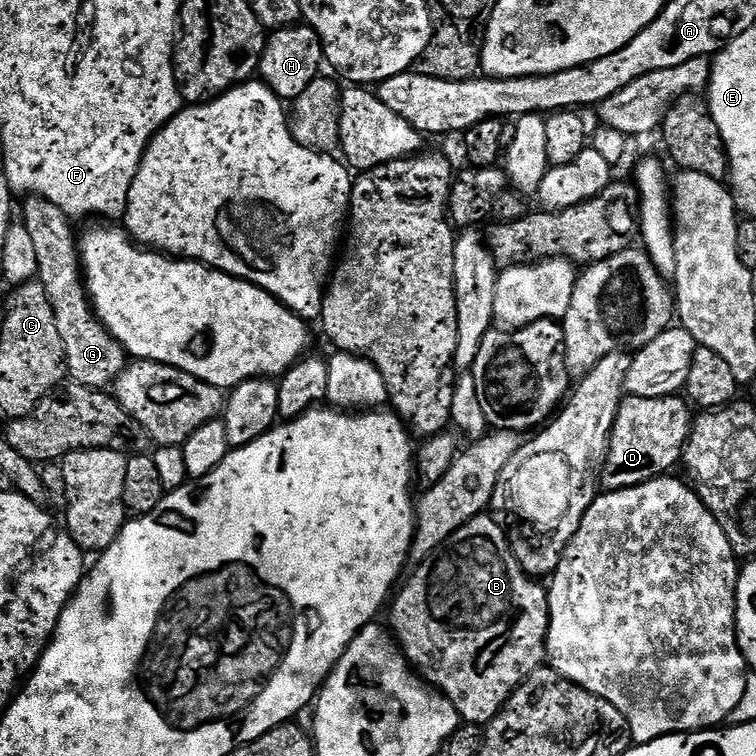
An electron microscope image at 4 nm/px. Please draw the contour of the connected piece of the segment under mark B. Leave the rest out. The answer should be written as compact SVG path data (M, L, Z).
M481 514L470 522L466 522L466 526L459 528L453 536L444 541L427 560L415 565L414 572L416 573L412 577L409 575L403 581L403 584L405 583L404 589L402 589L402 584L402 587L395 593L394 599L390 604L390 609L392 608L392 624L390 623L390 628L409 665L413 669L418 670L419 675L426 678L429 685L435 686L448 697L449 702L456 707L456 712L463 723L479 724L481 726L486 726L491 720L496 718L497 714L504 709L505 702L514 694L516 687L522 684L535 668L541 667L548 655L547 595L542 594L542 588L540 592L539 582L531 580L531 578L536 578L529 575L525 565L520 563L514 551L514 544L508 541L508 536L504 533L503 526L494 517L488 515Z

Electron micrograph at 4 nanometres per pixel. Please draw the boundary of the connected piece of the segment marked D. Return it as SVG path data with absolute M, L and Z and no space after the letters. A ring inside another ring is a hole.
M680 394L662 398L625 395L612 427L612 437L608 439L608 452L598 473L599 487L605 493L623 492L671 473L672 467L681 463L688 435L692 433L694 412L691 410L689 401Z

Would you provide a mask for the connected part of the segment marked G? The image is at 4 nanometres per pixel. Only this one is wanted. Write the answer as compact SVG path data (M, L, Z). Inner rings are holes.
M25 195L22 222L30 230L34 251L38 253L38 282L43 285L54 310L54 322L58 322L58 334L62 334L62 346L68 359L66 368L77 381L89 388L103 389L111 385L130 363L125 346L111 335L93 309L89 291L82 275L81 245L78 232L72 229L73 221L50 198Z

